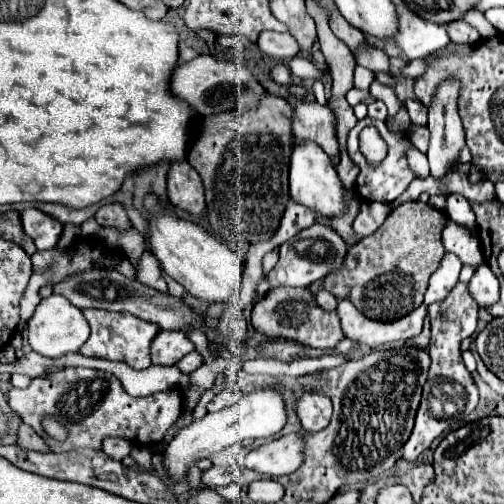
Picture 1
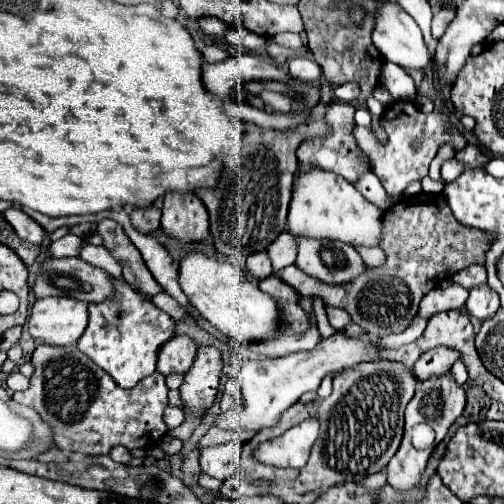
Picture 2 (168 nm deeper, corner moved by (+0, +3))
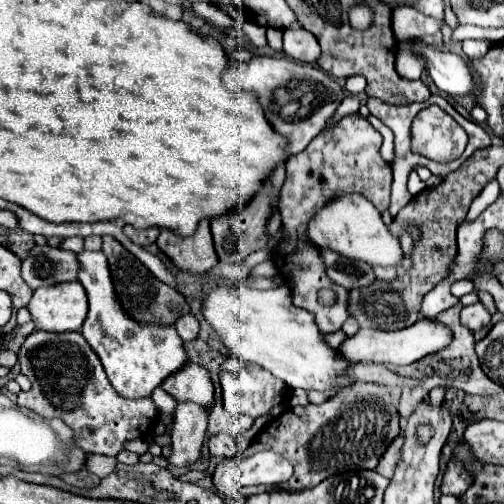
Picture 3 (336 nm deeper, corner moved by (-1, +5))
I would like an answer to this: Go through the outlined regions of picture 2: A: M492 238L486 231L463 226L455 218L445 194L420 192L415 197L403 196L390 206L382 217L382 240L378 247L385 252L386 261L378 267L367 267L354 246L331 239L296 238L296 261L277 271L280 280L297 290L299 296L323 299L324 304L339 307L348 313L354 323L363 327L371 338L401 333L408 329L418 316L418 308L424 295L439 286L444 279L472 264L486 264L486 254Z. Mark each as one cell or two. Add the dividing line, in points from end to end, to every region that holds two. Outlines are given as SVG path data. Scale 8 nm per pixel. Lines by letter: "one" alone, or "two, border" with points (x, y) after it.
A: two, border (293, 264), (304, 273), (333, 285), (351, 280), (362, 272), (365, 265)

